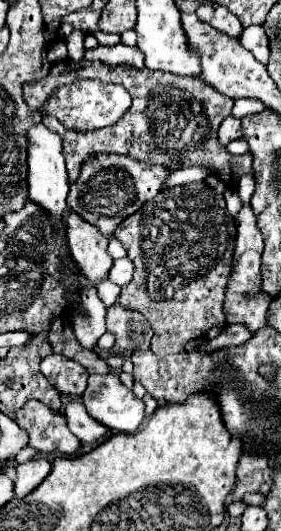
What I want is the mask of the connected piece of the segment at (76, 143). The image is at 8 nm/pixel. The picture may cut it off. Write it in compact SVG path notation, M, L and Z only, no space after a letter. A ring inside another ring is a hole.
M61 61L55 63L47 77L25 83L23 85L23 99L29 107L39 109L47 103L47 99L53 95L57 87L63 87L67 83L79 81L79 79L101 79L105 83L117 83L123 85L133 99L131 109L125 113L125 117L115 123L113 127L99 129L99 131L87 131L77 133L71 129L65 129L55 117L43 115L43 125L47 129L55 131L63 139L63 155L67 163L69 181L79 179L81 165L95 157L97 153L115 153L115 155L127 155L139 161L155 163L161 167L171 169L183 169L183 167L209 167L213 175L219 175L221 167L253 167L253 157L249 153L245 155L231 155L219 141L217 141L217 129L223 119L231 115L233 101L221 93L217 93L213 87L201 83L195 77L181 77L171 75L167 71L151 71L151 69L135 69L131 65L105 65L101 61L79 61L69 63Z

